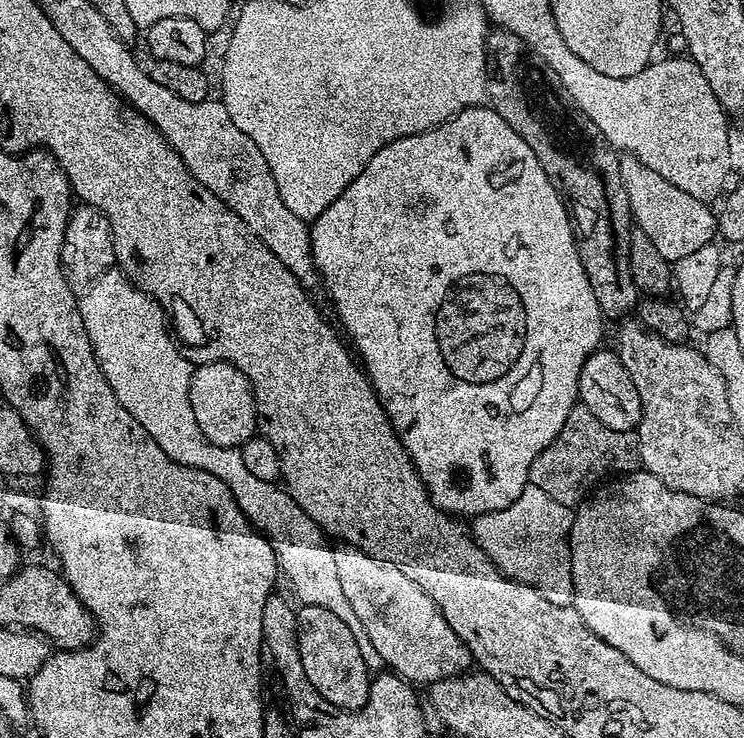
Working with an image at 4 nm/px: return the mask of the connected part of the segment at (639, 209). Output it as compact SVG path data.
M627 154L619 157L622 186L626 186L626 198L630 198L630 210L635 227L644 231L646 238L654 242L654 250L670 262L702 250L702 246L717 239L716 212L705 201L678 190L674 182L666 182L662 174L654 174L644 163Z

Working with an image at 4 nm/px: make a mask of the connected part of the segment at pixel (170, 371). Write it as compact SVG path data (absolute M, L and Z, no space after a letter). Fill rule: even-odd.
M119 270L102 274L84 289L79 301L82 322L98 366L106 382L110 382L110 390L114 390L114 398L126 406L126 414L130 414L130 418L134 418L134 422L138 422L138 426L142 426L142 430L146 430L146 434L162 446L171 460L182 466L206 470L206 474L220 478L238 502L242 514L270 542L279 575L288 579L297 601L323 606L342 618L358 650L367 653L370 638L342 590L342 581L334 563L333 545L326 539L325 533L279 483L271 484L254 478L254 474L246 470L239 448L218 446L210 442L202 430L198 430L194 410L190 410L190 378L194 365L178 347L166 323L164 309Z

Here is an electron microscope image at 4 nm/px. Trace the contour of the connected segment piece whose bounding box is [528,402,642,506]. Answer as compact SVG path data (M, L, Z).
M578 402L570 414L566 414L566 422L562 422L562 430L558 430L554 442L534 458L528 471L528 482L531 487L550 494L554 502L576 506L601 482L621 474L639 472L641 468L640 443L635 431L610 430L610 426L598 422L598 418Z

